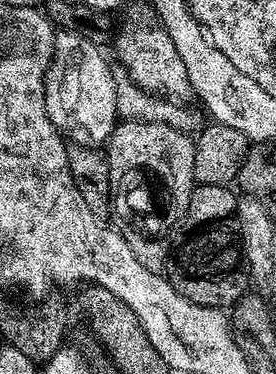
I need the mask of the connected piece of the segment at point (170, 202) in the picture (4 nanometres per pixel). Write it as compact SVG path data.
M121 119L107 144L116 226L131 245L131 253L144 267L158 273L164 272L175 228L189 206L195 186L195 139L185 134L189 133L169 123Z

